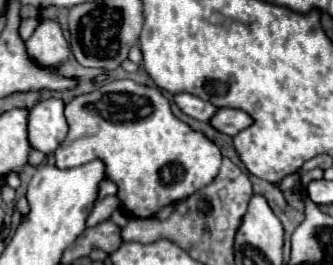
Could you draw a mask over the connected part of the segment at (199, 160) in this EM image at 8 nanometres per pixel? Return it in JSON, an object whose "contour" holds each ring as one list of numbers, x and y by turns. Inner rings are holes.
{"contour":[[115,80,65,104,69,134,55,150,55,166,65,170,91,160,105,164,105,178,117,184,119,206,131,218,155,218,173,200,183,200,213,182,221,168,219,148,173,116,159,88]]}

